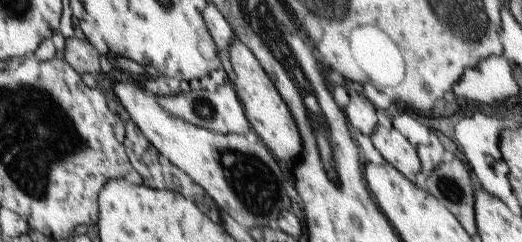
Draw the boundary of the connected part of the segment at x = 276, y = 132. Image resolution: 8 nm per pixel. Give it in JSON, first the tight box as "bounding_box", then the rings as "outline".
{"bounding_box":[229,38,304,163],"outline":[[[234,38],[229,46],[229,51],[233,71],[236,73],[237,93],[244,102],[253,129],[279,161],[289,163],[289,159],[295,159],[295,155],[299,155],[304,149],[302,135],[299,135],[299,128],[292,113],[281,99],[272,79],[269,79],[253,52],[244,43],[241,43],[241,40]]]}

